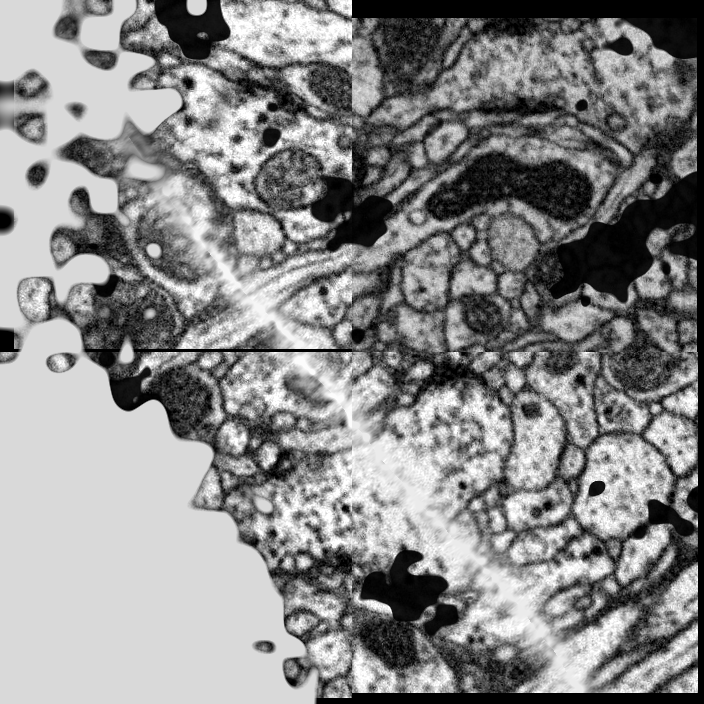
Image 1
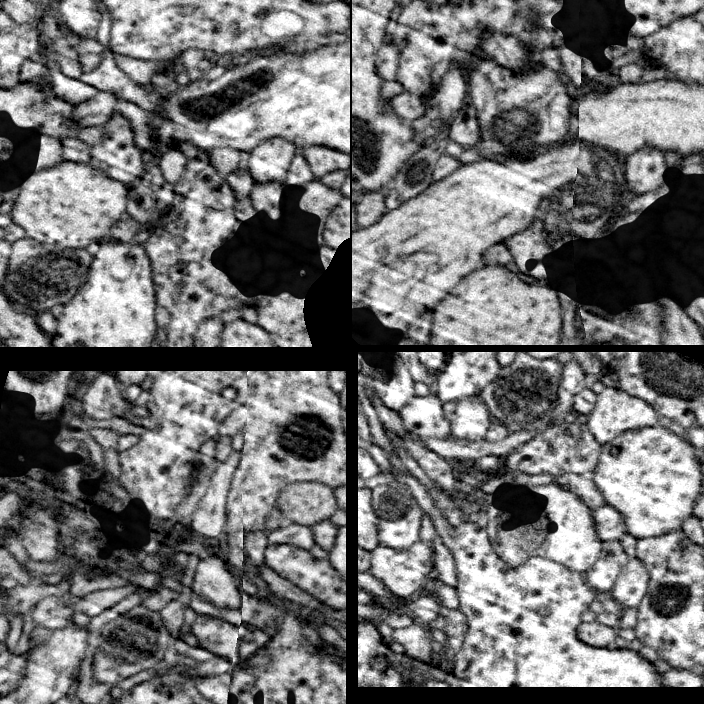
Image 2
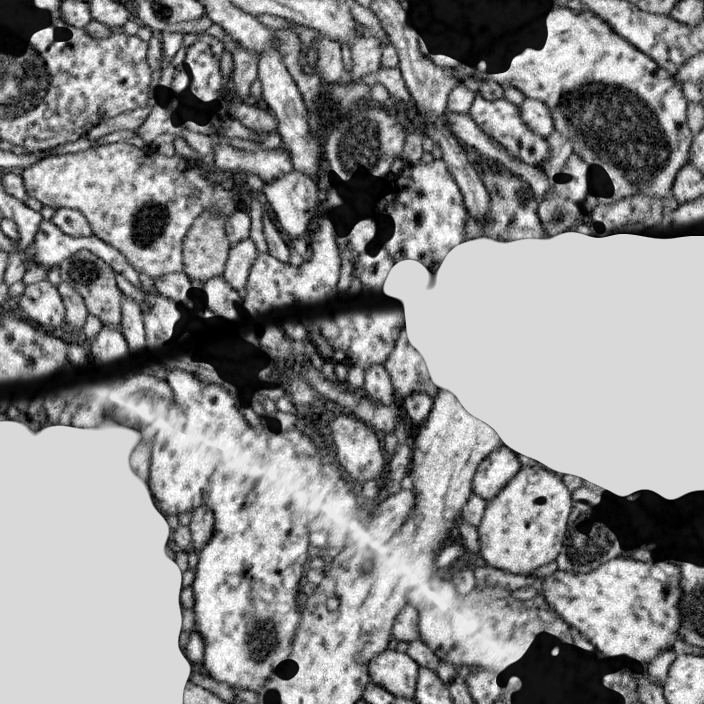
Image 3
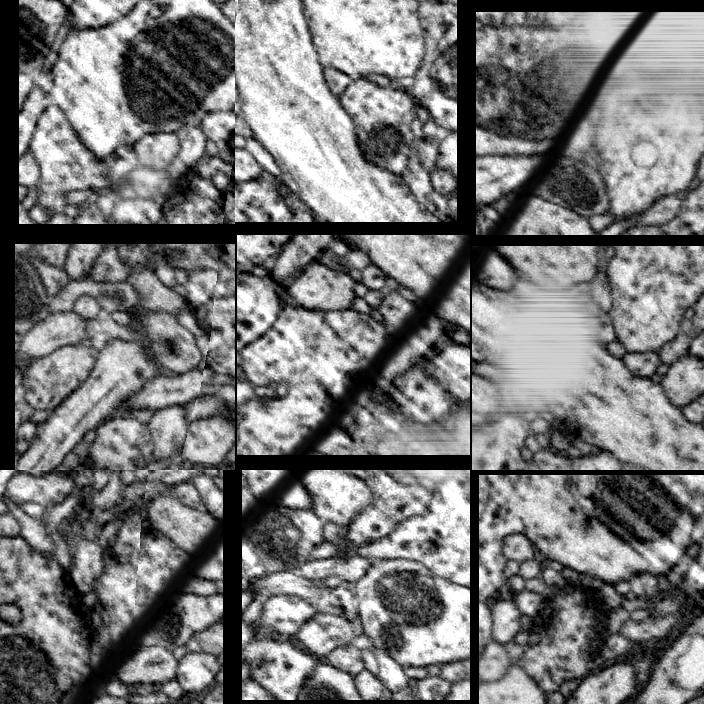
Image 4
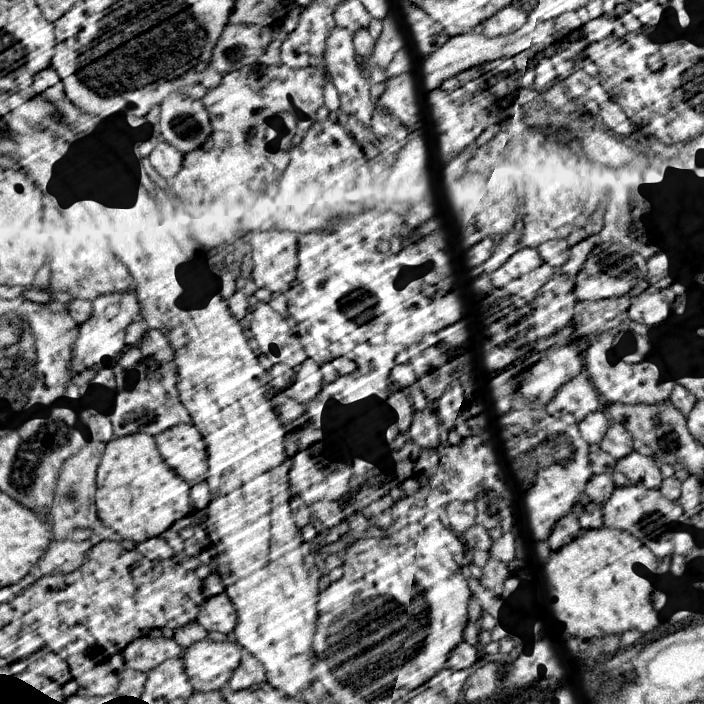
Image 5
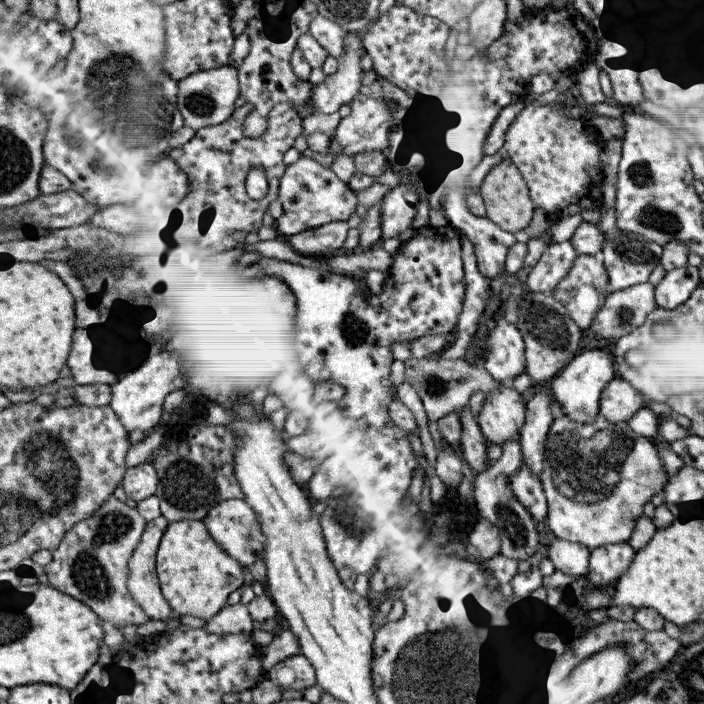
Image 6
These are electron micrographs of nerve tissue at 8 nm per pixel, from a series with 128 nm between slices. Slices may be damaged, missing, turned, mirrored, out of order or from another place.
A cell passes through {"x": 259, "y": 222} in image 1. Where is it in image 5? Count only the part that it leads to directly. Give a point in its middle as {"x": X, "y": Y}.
{"x": 275, "y": 259}

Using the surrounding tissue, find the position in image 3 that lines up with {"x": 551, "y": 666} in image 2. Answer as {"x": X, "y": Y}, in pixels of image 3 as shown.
{"x": 253, "y": 499}

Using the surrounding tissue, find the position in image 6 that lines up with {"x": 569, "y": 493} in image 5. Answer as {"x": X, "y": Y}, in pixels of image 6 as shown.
{"x": 629, "y": 480}

